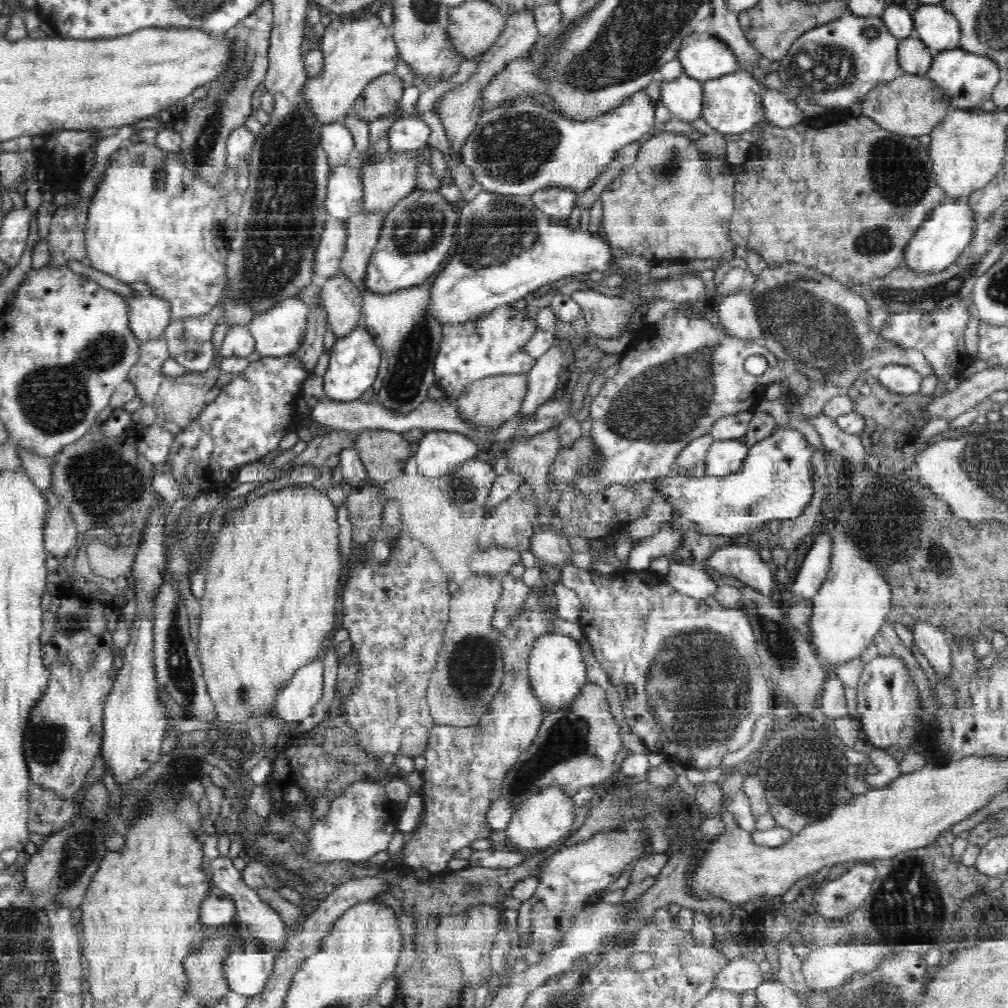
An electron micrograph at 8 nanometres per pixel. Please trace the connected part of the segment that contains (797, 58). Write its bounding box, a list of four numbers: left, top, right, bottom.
[776,13,903,110]

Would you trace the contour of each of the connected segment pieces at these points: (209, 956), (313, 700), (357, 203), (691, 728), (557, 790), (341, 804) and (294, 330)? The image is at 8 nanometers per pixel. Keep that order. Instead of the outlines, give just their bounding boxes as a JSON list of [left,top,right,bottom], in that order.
[[182,938,231,1007],[273,657,323,723],[325,164,363,222],[561,564,770,769],[505,783,576,852],[303,782,399,864],[247,297,308,357]]

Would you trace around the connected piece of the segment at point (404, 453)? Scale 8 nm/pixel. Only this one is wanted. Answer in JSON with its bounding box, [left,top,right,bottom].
[354,429,414,485]

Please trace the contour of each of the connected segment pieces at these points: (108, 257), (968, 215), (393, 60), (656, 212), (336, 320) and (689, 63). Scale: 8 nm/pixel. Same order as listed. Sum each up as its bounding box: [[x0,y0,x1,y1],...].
[[86,141,227,321],[903,197,975,274],[304,16,402,125],[600,132,735,266],[320,272,363,339],[677,32,741,81]]

